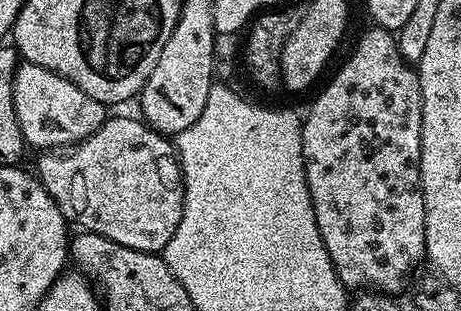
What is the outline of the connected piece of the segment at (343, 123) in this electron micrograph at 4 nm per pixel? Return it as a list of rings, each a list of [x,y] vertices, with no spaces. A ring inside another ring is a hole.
[[[371,26],[371,29],[360,38],[355,44],[355,49],[347,56],[347,61],[340,66],[335,72],[335,77],[324,86],[319,92],[319,97],[311,104],[311,109],[308,110],[307,116],[302,121],[301,127],[303,130],[303,165],[305,166],[305,174],[307,175],[307,185],[309,186],[309,194],[313,202],[313,214],[317,218],[317,230],[321,234],[321,242],[325,242],[325,250],[329,250],[329,258],[335,267],[335,273],[340,282],[343,283],[344,289],[352,290],[370,290],[372,292],[386,292],[388,294],[399,294],[399,291],[407,284],[407,275],[415,268],[415,263],[421,261],[427,255],[427,235],[425,234],[425,202],[423,201],[423,189],[419,186],[419,167],[421,166],[421,142],[423,141],[423,85],[421,76],[418,71],[415,72],[412,65],[403,57],[399,49],[399,41],[386,28]]]

